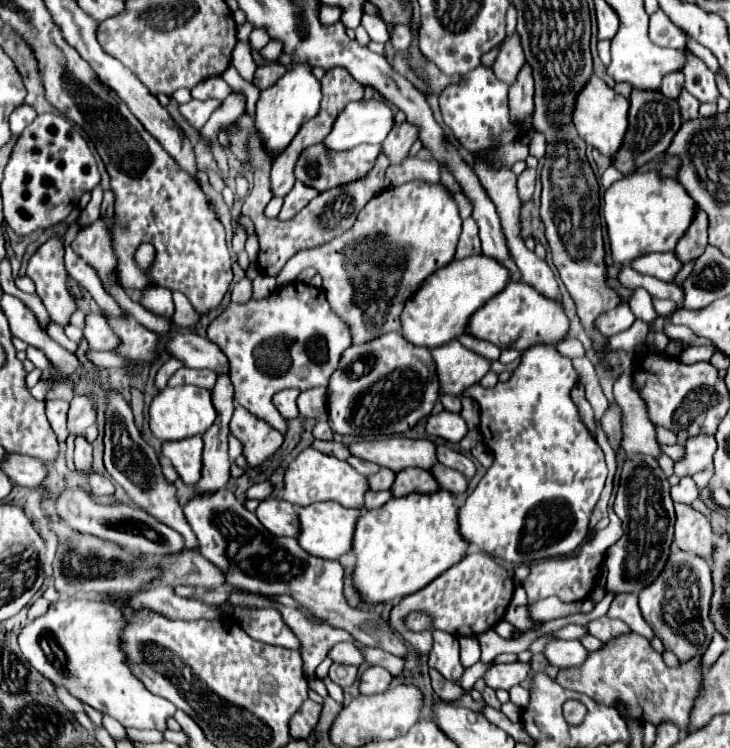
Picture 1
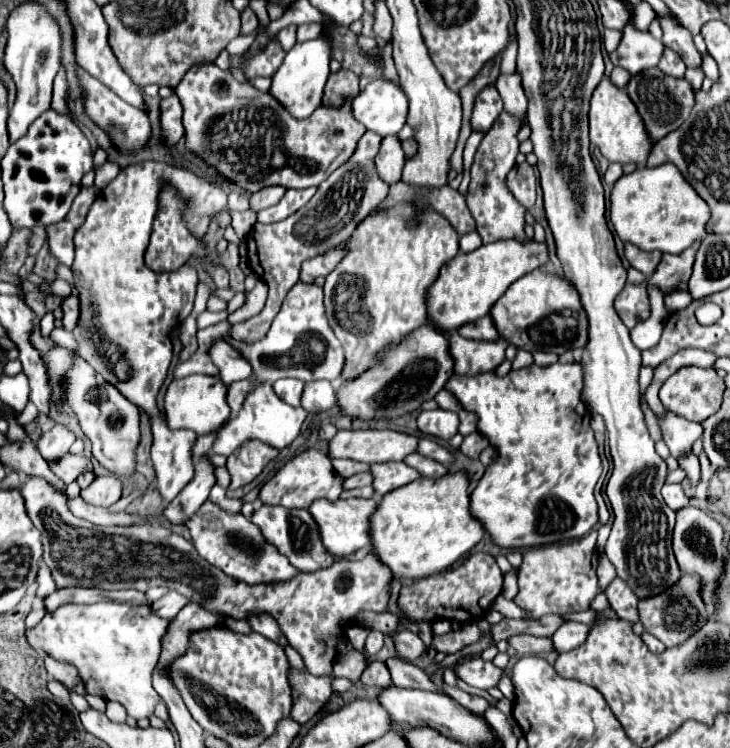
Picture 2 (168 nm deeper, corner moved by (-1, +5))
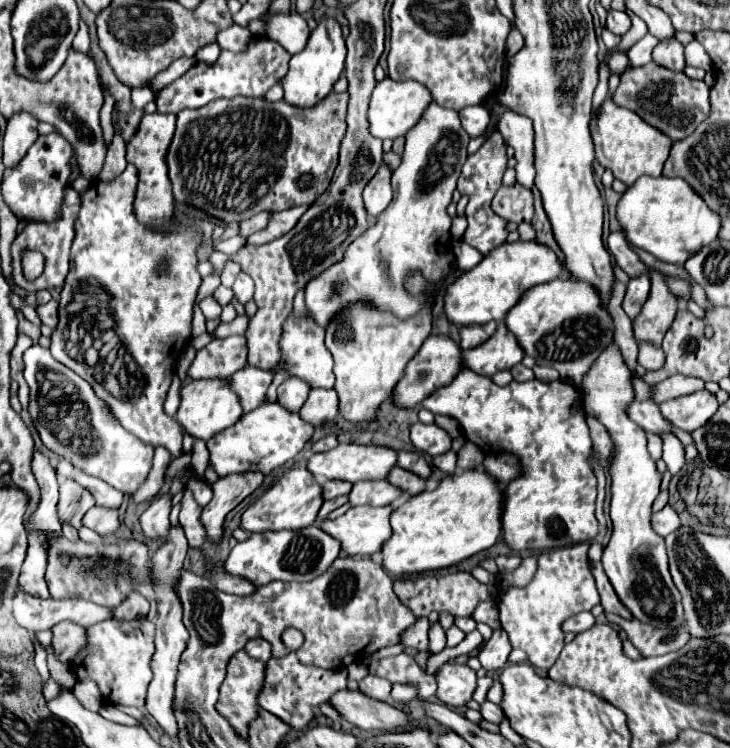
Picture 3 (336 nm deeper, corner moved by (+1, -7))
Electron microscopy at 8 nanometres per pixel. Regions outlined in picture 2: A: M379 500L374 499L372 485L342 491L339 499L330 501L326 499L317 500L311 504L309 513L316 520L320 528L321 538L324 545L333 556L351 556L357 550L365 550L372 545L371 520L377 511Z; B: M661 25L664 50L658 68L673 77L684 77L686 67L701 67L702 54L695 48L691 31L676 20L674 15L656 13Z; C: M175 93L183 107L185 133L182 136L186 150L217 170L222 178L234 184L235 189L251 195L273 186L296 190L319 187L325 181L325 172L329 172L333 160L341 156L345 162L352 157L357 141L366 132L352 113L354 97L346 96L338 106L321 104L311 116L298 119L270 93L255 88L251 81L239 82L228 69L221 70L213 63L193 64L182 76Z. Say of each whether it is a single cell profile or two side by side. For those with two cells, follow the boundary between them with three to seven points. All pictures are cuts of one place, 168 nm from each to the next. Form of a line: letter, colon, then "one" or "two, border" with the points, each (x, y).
A: two, border (373, 497), (351, 496), (339, 499)
B: two, border (664, 47), (667, 46), (676, 51), (686, 66)
C: one

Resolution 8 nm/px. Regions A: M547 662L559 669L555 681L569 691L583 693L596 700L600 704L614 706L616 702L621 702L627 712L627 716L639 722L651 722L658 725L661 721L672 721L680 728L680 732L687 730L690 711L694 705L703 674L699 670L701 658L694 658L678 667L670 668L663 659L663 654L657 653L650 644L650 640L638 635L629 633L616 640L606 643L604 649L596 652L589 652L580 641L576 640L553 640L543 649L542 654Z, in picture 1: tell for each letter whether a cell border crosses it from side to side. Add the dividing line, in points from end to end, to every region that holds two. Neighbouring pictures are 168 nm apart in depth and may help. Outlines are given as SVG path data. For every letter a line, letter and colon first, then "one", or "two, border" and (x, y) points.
A: two, border (589, 652), (580, 666), (559, 669)

